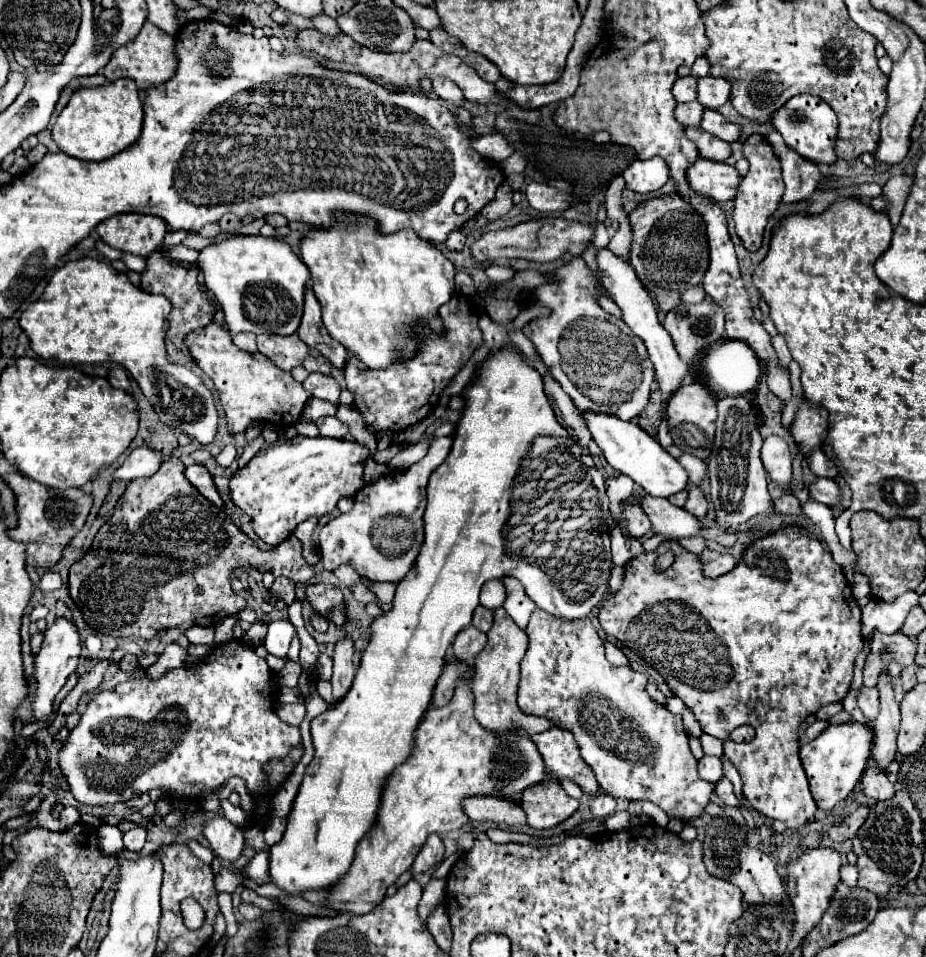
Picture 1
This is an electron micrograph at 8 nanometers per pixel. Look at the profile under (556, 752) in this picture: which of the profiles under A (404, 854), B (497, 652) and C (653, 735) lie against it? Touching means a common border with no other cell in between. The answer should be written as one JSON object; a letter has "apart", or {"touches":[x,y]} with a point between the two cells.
{"A":{"touches":[539,755]},"B":{"touches":[540,732]},"C":{"touches":[580,755]}}

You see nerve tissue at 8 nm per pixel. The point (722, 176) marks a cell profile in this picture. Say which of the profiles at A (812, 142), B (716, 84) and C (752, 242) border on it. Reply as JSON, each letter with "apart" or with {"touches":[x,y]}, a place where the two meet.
{"A":"apart","B":"apart","C":{"touches":[737,189]}}

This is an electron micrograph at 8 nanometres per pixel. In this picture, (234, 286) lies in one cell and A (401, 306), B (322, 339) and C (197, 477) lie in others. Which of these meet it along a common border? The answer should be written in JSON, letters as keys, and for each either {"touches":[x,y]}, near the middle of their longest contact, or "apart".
{"A":{"touches":[307,269]},"B":{"touches":[302,309]},"C":"apart"}

